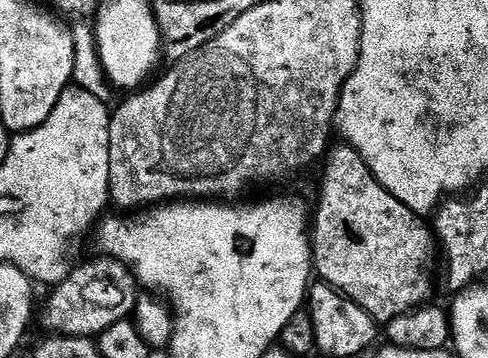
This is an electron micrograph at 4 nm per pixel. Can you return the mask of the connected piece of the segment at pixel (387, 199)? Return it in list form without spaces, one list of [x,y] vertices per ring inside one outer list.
[[[350,144],[338,145],[338,148],[330,147],[323,160],[326,168],[321,176],[321,197],[317,200],[317,216],[315,212],[311,220],[313,266],[324,283],[342,292],[355,306],[367,310],[378,325],[384,326],[391,318],[399,318],[399,314],[407,314],[434,299],[433,279],[439,276],[439,245],[430,225],[426,221],[424,224],[418,213],[403,206],[395,194],[388,192],[369,173],[369,167]]]

